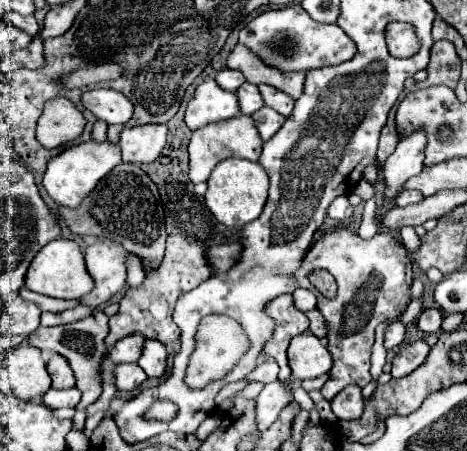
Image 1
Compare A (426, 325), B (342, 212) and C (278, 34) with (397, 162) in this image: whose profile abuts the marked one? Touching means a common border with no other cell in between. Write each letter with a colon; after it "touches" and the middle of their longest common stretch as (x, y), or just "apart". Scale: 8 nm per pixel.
A: apart
B: apart
C: apart

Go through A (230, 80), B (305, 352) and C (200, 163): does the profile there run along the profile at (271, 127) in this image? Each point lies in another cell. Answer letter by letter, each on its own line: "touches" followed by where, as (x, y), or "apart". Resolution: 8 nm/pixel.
A: apart
B: apart
C: touches (256, 128)

